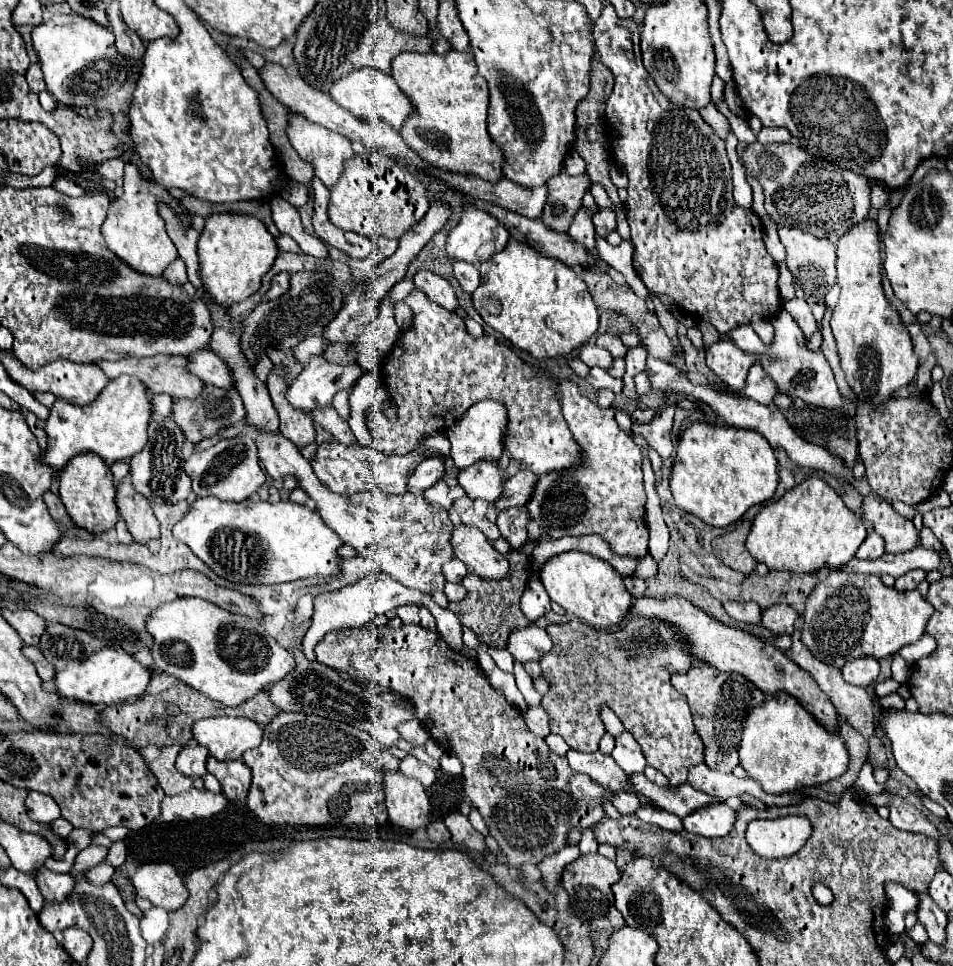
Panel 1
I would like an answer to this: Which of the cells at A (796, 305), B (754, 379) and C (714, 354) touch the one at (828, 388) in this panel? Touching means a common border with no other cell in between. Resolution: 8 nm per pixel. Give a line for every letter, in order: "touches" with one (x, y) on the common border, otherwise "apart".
A: touches (795, 322)
B: touches (770, 376)
C: touches (742, 348)

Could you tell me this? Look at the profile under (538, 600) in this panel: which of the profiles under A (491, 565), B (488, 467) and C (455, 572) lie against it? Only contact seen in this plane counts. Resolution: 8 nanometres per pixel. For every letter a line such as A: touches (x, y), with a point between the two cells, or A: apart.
A: apart
B: apart
C: apart

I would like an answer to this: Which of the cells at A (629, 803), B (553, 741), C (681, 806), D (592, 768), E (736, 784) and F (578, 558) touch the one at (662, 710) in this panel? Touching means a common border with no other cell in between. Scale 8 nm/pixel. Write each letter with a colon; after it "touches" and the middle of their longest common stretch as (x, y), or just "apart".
A: apart
B: touches (562, 737)
C: touches (678, 784)
D: touches (584, 751)
E: touches (691, 767)
F: touches (592, 626)

